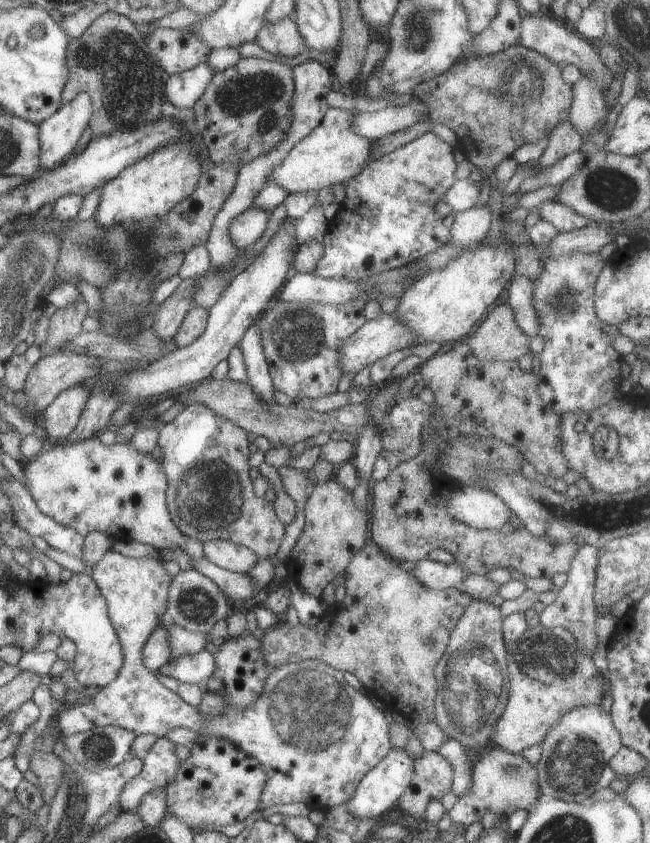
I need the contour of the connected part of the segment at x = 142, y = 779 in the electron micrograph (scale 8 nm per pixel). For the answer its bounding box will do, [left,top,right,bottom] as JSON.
[118,738,178,812]

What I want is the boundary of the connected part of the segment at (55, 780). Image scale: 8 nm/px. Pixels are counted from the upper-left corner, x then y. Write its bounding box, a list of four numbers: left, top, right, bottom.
[28,750,64,805]

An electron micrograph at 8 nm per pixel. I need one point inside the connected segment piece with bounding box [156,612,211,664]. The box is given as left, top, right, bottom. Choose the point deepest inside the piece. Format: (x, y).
(181, 642)

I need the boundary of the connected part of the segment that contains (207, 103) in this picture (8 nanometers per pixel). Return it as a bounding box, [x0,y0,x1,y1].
[191,58,294,170]

